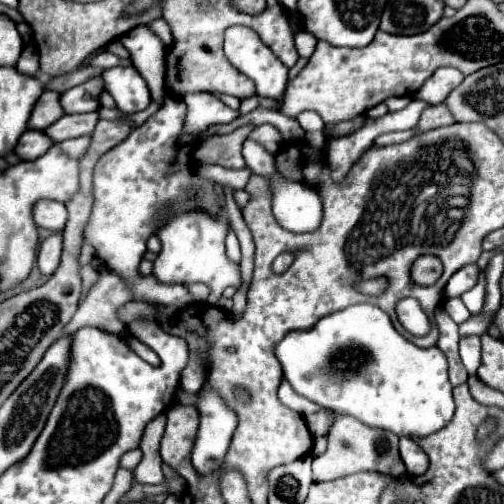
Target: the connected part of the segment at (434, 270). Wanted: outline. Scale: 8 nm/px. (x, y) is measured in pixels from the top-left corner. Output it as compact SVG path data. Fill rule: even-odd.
M420 256L410 268L410 276L420 286L432 286L442 276L442 262L436 256Z

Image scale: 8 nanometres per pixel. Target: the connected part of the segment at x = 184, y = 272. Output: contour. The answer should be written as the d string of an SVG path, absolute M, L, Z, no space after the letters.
M184 212L176 214L162 226L162 230L156 232L156 236L162 242L162 252L154 260L154 278L162 284L196 284L204 282L210 286L212 294L208 296L210 300L218 300L222 290L226 286L234 286L240 290L242 286L242 274L240 274L240 264L230 262L224 250L224 238L228 232L228 222L222 216L220 220L204 214L204 212Z

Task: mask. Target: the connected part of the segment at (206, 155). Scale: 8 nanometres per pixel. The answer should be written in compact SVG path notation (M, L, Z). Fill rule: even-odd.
M247 124L230 134L224 136L214 136L204 142L194 152L196 164L220 164L224 168L234 168L240 170L244 168L244 158L242 156L242 145L255 125Z

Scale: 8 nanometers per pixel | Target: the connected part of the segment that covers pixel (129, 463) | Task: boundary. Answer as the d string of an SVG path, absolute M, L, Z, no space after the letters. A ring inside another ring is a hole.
M134 449L125 453L120 460L120 468L127 468L129 470L134 470L134 467L142 459L142 452L140 449Z

